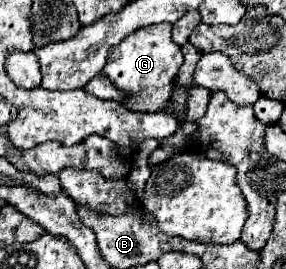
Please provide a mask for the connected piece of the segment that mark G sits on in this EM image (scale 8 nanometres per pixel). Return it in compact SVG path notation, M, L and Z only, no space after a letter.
M159 23L159 25L149 25L143 29L137 29L135 33L127 35L119 45L115 45L109 51L109 59L103 67L103 73L111 79L111 83L117 89L129 91L129 93L139 93L139 101L125 103L127 109L131 111L161 111L163 101L171 95L173 89L173 79L183 63L181 47L171 39L171 25L169 23Z

